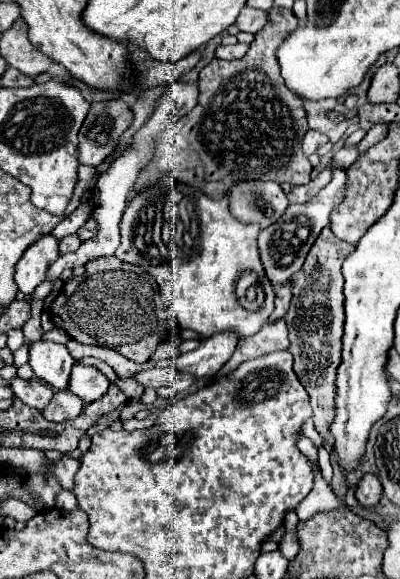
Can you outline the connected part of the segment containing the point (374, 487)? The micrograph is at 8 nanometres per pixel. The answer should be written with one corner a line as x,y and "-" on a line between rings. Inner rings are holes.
366,473
358,479
356,483
356,499
364,505
364,507
372,507
380,501
382,495
382,485
378,481
378,477
374,473

